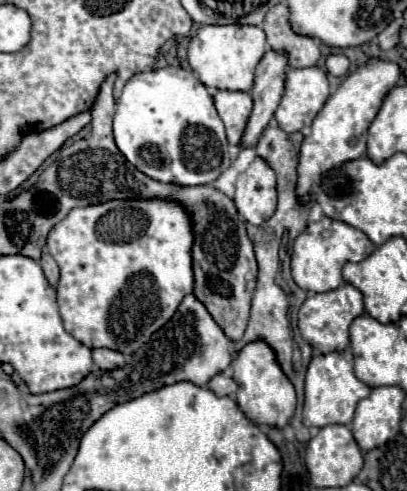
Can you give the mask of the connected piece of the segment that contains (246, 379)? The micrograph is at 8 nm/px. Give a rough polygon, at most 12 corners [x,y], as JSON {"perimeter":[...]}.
{"perimeter":[[266,340],[232,362],[236,402],[256,424],[284,428],[296,390]]}

